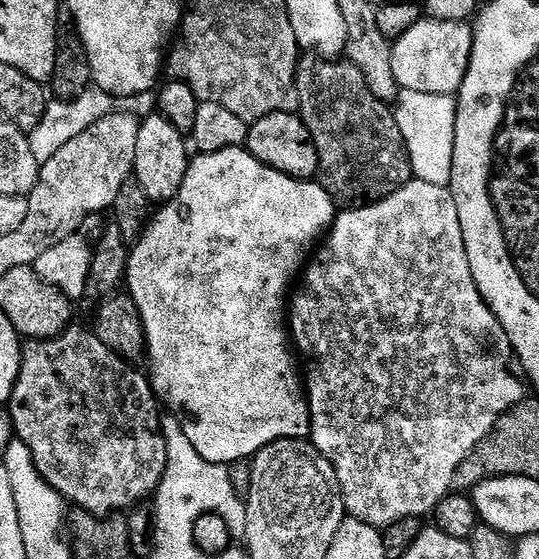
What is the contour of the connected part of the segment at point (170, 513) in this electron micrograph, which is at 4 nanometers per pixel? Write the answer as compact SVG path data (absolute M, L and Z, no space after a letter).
M180 429L167 430L166 436L166 471L153 496L152 531L162 531L162 515L170 519L170 527L182 527L182 519L190 519L196 525L200 518L198 511L205 515L210 513L206 507L218 507L215 515L224 511L234 511L234 519L242 519L242 511L246 508L243 496L236 493L230 480L229 470L221 463L209 463L188 441L188 437Z

